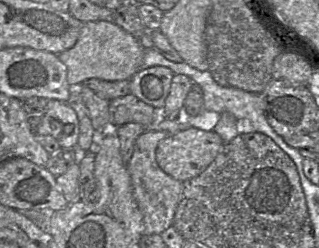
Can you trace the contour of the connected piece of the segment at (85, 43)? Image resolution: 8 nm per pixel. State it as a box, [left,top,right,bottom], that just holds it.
[58,21,145,88]

